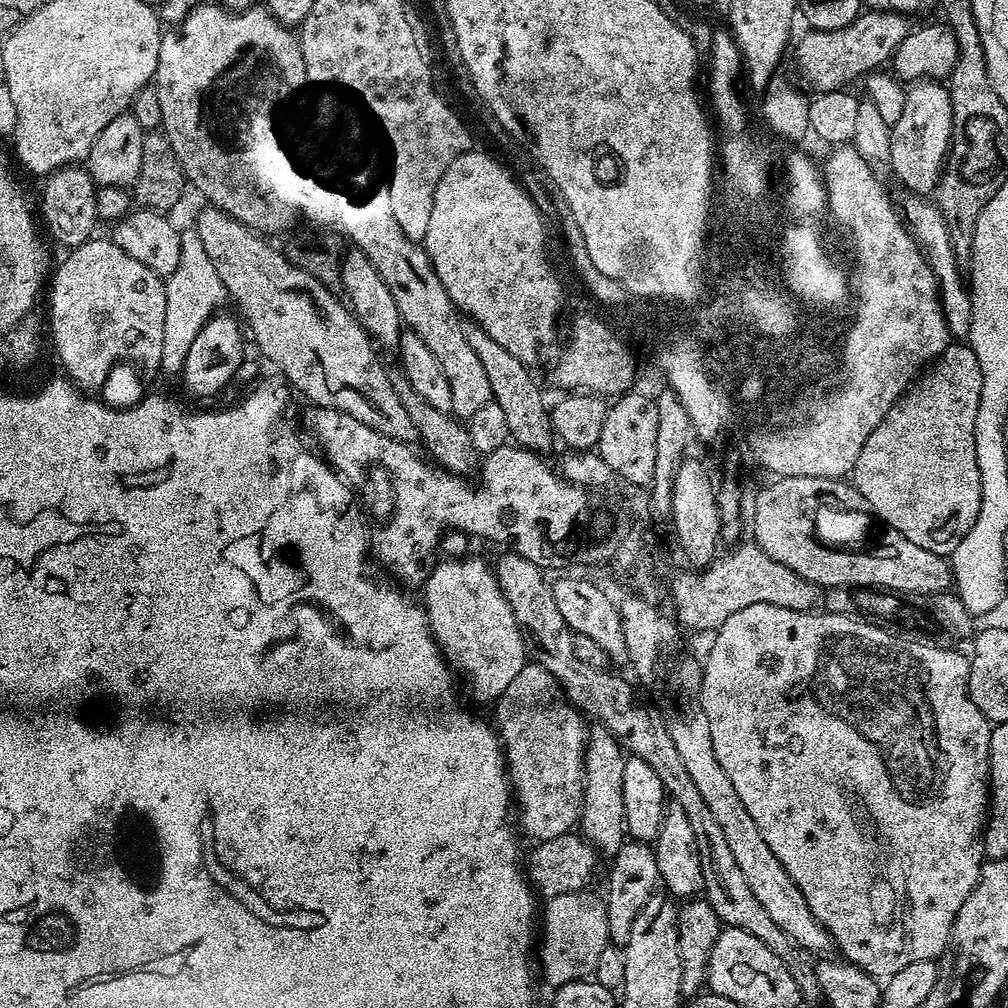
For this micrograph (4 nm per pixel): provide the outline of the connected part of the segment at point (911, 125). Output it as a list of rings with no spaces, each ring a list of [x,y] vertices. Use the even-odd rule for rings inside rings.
[[[916,82],[907,89],[906,110],[902,118],[891,125],[889,158],[887,163],[909,193],[931,197],[936,191],[948,147],[952,145],[952,103],[947,87],[940,82]]]

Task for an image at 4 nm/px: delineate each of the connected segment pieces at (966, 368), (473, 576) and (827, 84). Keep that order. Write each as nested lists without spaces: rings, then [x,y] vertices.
[[[967,342],[949,343],[948,349],[896,401],[886,418],[878,422],[850,473],[852,487],[870,502],[877,518],[898,530],[898,534],[906,534],[914,546],[942,557],[955,550],[978,518],[982,486],[975,458],[974,422],[981,394],[982,371],[976,353]]]
[[[473,554],[463,558],[444,558],[441,564],[437,563],[428,573],[428,579],[422,585],[422,603],[424,613],[428,615],[428,625],[436,645],[444,654],[444,659],[457,673],[464,675],[468,688],[476,700],[499,700],[502,690],[510,686],[510,681],[518,675],[518,670],[526,663],[524,656],[525,633],[506,602],[504,592],[498,586],[496,573],[484,560],[479,560]]]
[[[864,10],[861,11],[860,15],[856,17],[856,20],[854,22],[850,22],[846,27],[844,28],[835,28],[834,30],[808,30],[805,31],[805,36],[801,38],[800,41],[797,39],[794,44],[794,52],[796,48],[796,68],[798,71],[800,71],[800,76],[802,79],[805,80],[806,83],[809,84],[810,87],[813,88],[812,92],[819,94],[822,92],[830,92],[830,91],[838,91],[840,89],[847,89],[849,85],[848,83],[851,82],[851,80],[859,81],[861,77],[865,75],[869,70],[876,70],[879,69],[881,66],[887,65],[889,61],[892,59],[892,55],[896,53],[898,50],[898,46],[902,42],[904,38],[906,38],[910,31],[910,23],[908,24],[909,17],[905,15],[903,12],[878,12],[875,10]]]

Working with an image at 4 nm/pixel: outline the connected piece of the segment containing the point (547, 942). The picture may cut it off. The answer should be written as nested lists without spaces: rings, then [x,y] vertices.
[[[581,890],[572,893],[566,893],[562,895],[558,895],[556,897],[552,897],[545,901],[546,908],[542,910],[542,916],[544,912],[544,943],[539,943],[538,952],[540,948],[540,962],[542,964],[542,976],[546,980],[547,984],[550,985],[550,988],[557,988],[562,985],[565,985],[566,982],[587,979],[591,977],[597,968],[598,960],[600,959],[600,955],[604,948],[610,945],[610,936],[609,936],[609,924],[608,924],[608,916],[607,916],[607,908],[605,901],[598,895],[598,897],[588,894],[588,891]]]

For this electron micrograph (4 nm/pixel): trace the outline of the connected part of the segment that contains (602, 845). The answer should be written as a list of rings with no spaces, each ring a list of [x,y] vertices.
[[[599,726],[584,741],[584,801],[580,807],[579,831],[600,854],[615,854],[626,840],[622,802],[622,766],[626,759],[621,741]]]

